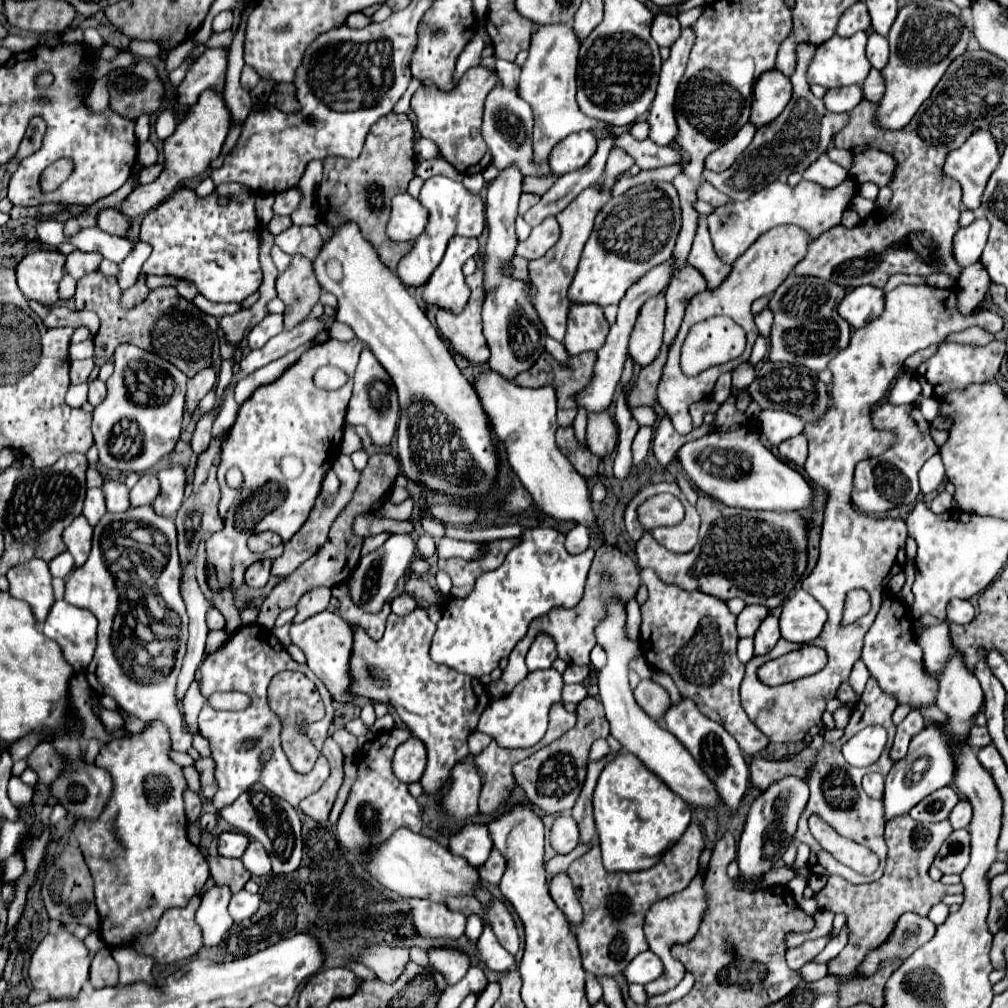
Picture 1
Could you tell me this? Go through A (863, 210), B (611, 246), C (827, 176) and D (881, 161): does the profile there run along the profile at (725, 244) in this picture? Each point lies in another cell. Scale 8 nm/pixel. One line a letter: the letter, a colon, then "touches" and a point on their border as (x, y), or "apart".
A: touches (851, 199)
B: apart
C: touches (823, 185)
D: touches (854, 179)

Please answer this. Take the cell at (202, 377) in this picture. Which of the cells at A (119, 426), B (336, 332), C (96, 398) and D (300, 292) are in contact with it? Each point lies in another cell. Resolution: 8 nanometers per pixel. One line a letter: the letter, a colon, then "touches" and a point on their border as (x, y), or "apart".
A: touches (184, 396)
B: apart
C: apart
D: apart

